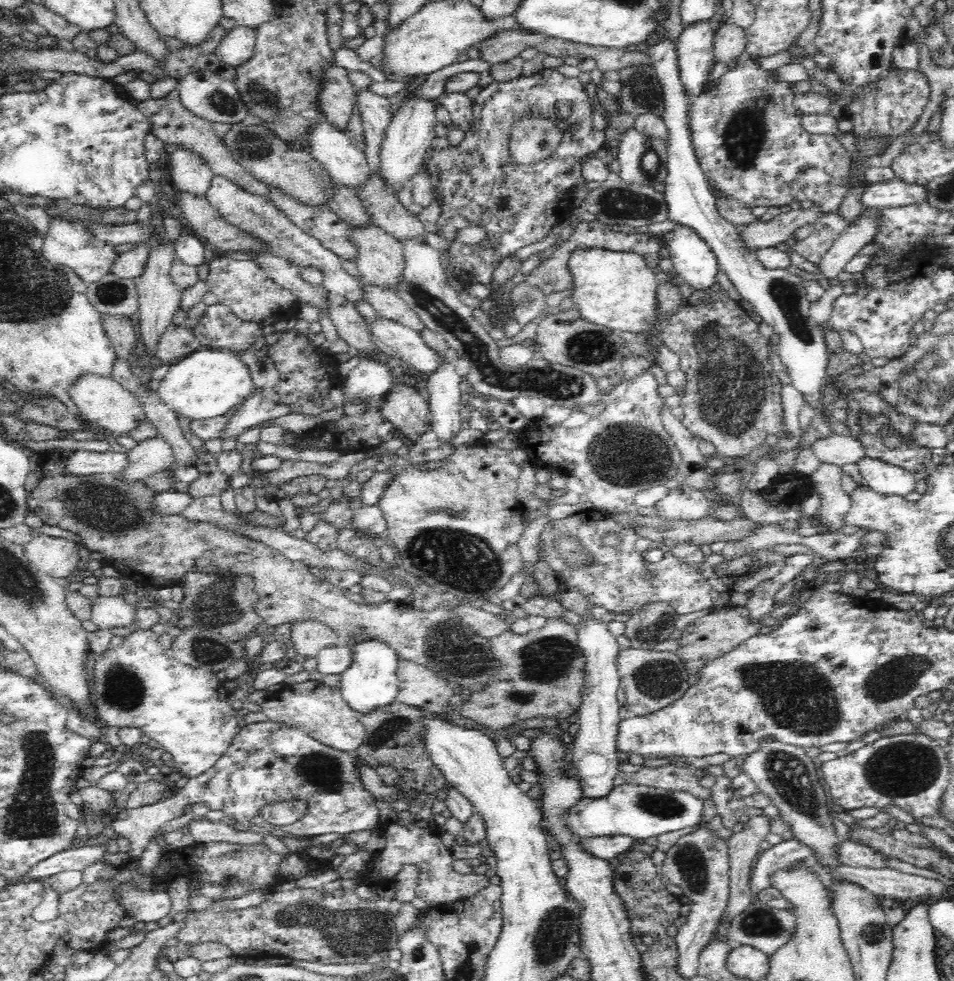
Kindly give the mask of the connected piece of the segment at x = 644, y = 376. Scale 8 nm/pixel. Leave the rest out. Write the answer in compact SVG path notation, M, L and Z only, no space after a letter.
M652 364L648 365L642 372L639 372L636 376L633 376L628 382L626 382L625 390L622 394L613 400L608 400L608 404L604 404L598 410L598 415L590 418L590 420L585 424L581 425L578 428L564 428L564 426L560 426L559 424L552 424L552 422L544 422L544 420L536 419L532 421L530 424L526 425L526 427L519 432L518 438L518 448L520 450L524 450L526 452L526 456L528 457L528 462L530 464L534 464L536 469L538 468L548 468L548 470L552 472L558 472L563 476L574 476L574 478L578 478L578 480L582 481L585 492L589 501L594 510L602 510L607 514L611 513L620 513L631 512L633 509L633 500L634 495L638 494L641 490L644 490L652 485L657 484L665 484L669 479L676 478L676 474L679 468L679 464L682 461L682 454L679 451L679 448L674 444L674 441L670 438L670 435L664 430L664 427L661 425L661 421L659 418L659 412L664 406L664 398L661 398L658 395L658 382L656 381L656 376L654 376L654 370L652 370Z

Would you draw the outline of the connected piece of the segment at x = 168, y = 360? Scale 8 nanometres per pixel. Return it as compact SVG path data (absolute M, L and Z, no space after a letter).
M171 324L158 342L158 358L160 357L163 363L174 365L190 356L192 352L198 352L201 349L193 330L189 330L186 324L180 326Z

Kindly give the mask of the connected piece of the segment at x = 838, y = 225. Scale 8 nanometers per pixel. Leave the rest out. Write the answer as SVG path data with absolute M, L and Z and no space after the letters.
M838 210L830 215L820 214L814 222L811 235L796 242L795 252L818 267L826 252L834 244L835 238L840 236L840 232L846 230L846 226L848 223L838 217Z

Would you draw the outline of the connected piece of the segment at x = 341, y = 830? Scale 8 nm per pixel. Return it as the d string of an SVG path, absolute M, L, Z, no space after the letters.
M254 722L254 724L243 724L234 736L232 744L224 751L224 754L206 772L198 776L190 777L183 788L167 795L164 800L157 804L122 810L116 816L112 816L109 824L110 830L118 837L130 841L130 856L138 859L152 838L157 837L166 822L184 815L191 809L192 804L202 802L210 810L221 810L226 818L232 822L238 822L241 827L248 830L248 826L262 826L269 828L273 833L279 832L276 825L271 825L262 819L260 808L274 802L286 802L286 800L304 800L308 802L308 813L292 826L284 834L296 835L298 837L315 837L320 834L346 834L347 832L360 832L360 830L373 830L381 823L379 809L375 803L374 796L361 787L360 781L355 773L355 758L349 752L334 751L315 739L304 735L304 732L290 727L287 724L267 722Z

